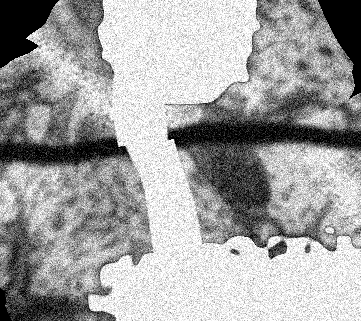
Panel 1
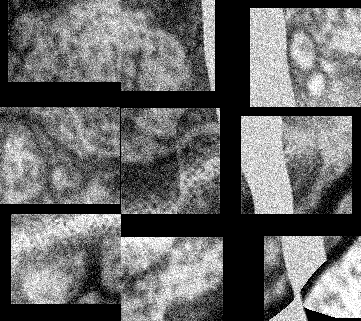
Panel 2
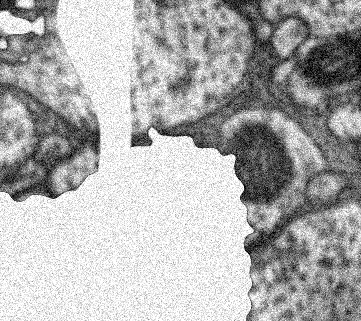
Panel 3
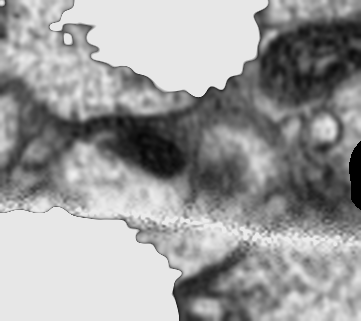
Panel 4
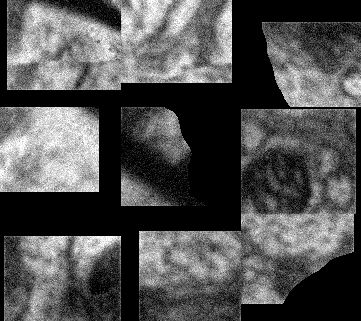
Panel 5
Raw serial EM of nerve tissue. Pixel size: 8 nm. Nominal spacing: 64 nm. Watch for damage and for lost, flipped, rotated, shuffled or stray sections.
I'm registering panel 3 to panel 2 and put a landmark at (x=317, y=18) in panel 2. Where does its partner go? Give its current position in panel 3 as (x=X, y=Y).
(x=317, y=2)

